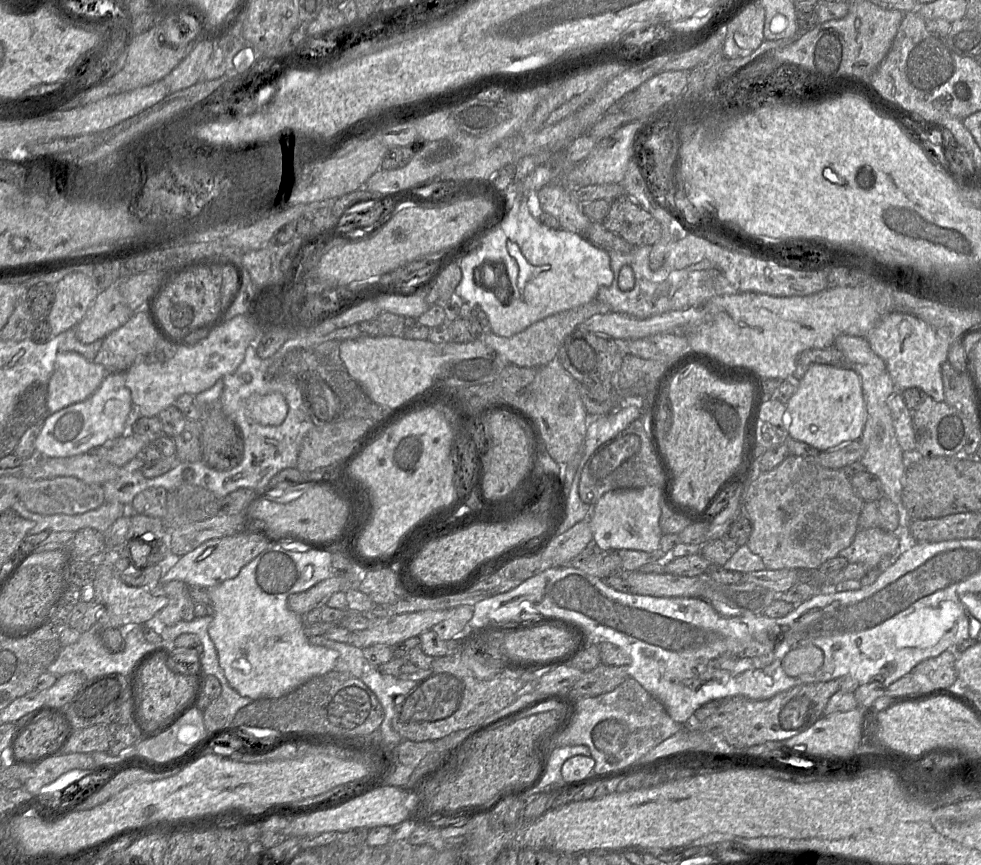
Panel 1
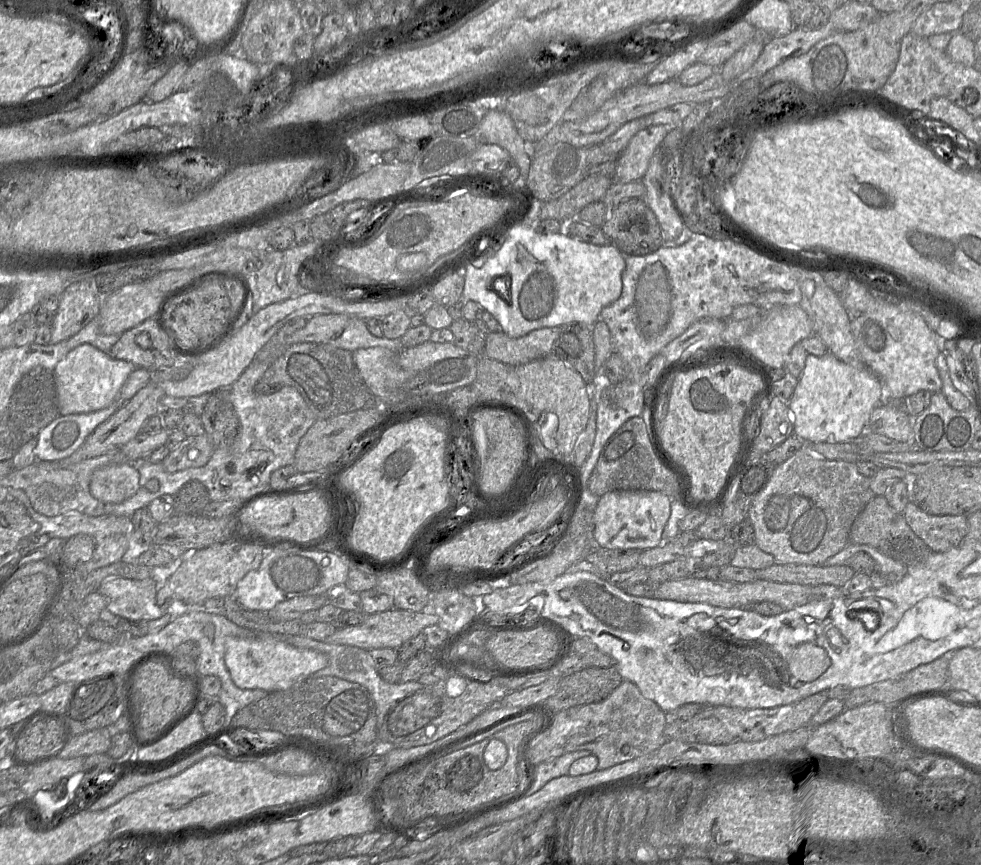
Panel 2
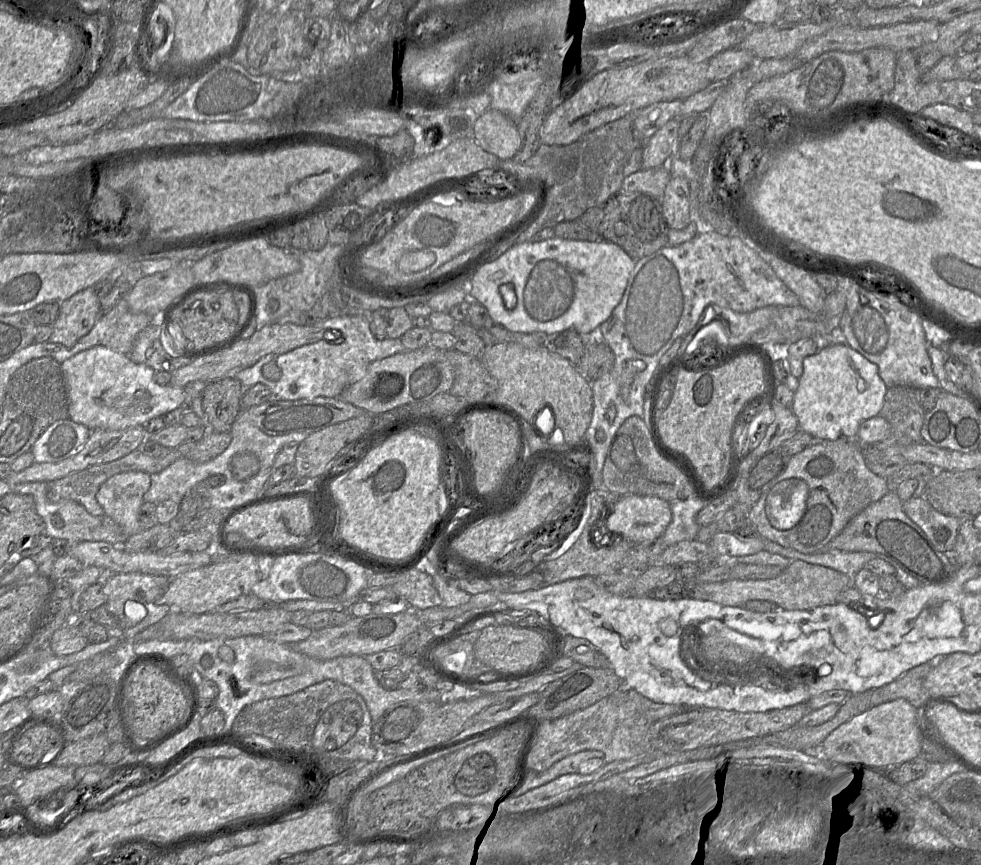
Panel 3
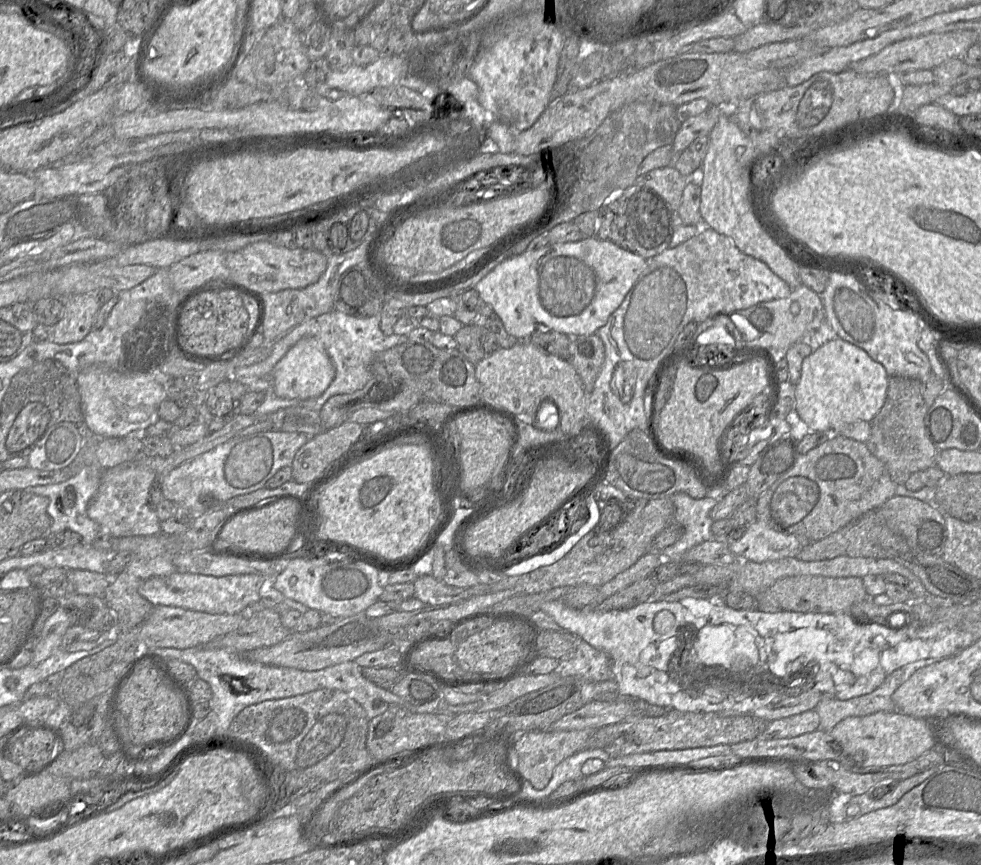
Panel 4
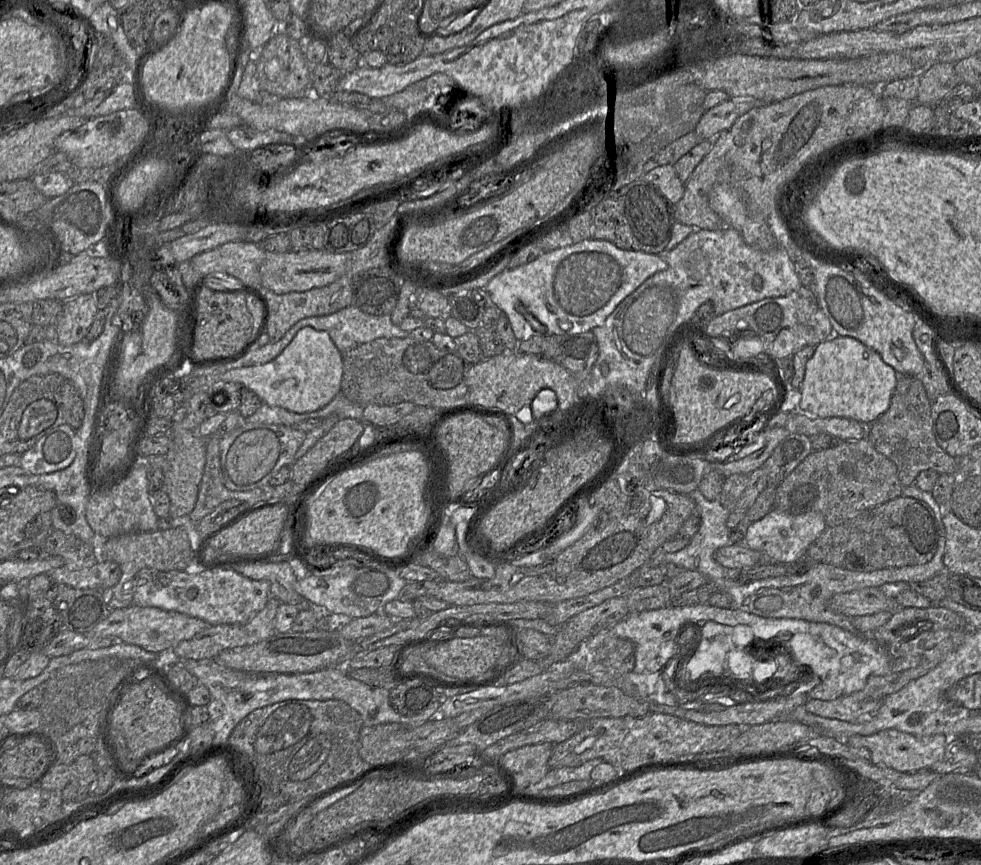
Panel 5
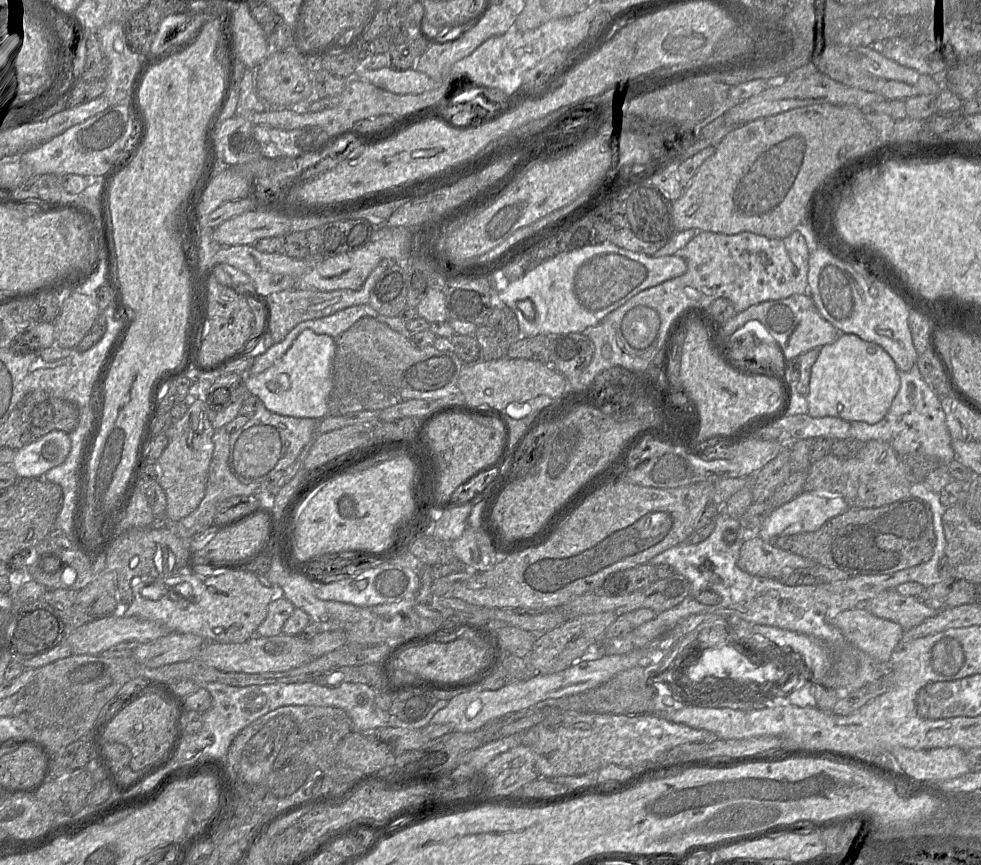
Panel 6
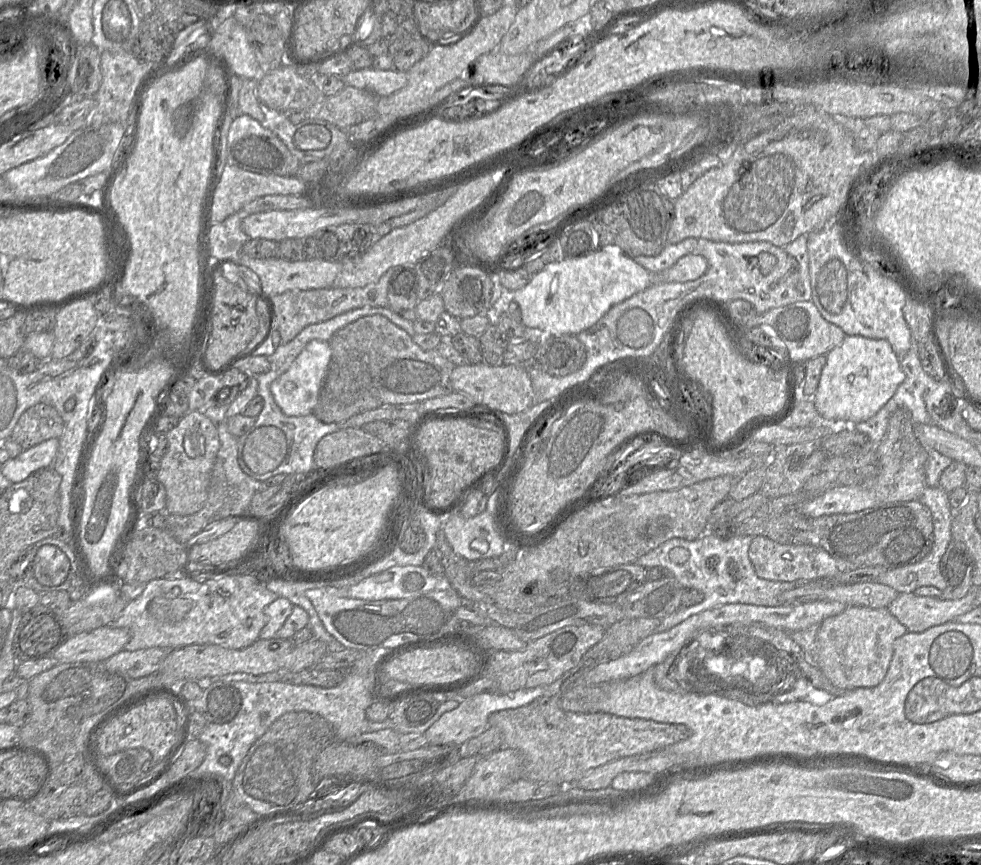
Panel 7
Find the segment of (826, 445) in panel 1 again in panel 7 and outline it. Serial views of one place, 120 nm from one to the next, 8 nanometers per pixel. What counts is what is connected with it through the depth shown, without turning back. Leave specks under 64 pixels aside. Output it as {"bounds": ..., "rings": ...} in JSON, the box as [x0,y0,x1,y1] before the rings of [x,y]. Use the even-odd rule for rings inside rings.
{"bounds":[812,336,904,424],"rings":[[[846,336],[839,346],[826,354],[826,364],[812,400],[824,420],[857,424],[873,417],[890,400],[904,379],[900,357],[888,341]]]}

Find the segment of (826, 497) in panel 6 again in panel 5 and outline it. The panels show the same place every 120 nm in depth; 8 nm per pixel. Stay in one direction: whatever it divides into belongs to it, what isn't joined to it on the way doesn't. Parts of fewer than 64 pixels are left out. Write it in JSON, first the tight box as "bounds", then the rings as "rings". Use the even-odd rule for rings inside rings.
{"bounds":[743,509,825,563],"rings":[[[772,509],[764,517],[749,525],[743,543],[750,549],[761,552],[764,561],[794,563],[805,557],[810,544],[823,533],[825,528],[825,519],[820,512],[790,514]]]}

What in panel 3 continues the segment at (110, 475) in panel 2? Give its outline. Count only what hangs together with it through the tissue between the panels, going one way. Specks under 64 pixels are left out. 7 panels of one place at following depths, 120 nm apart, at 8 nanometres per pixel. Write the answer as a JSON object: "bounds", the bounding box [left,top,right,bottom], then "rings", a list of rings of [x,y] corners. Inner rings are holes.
{"bounds":[96,471,150,536],"rings":[[[127,471],[108,478],[97,491],[96,499],[104,514],[112,518],[129,536],[142,530],[139,511],[150,484],[150,474]]]}

